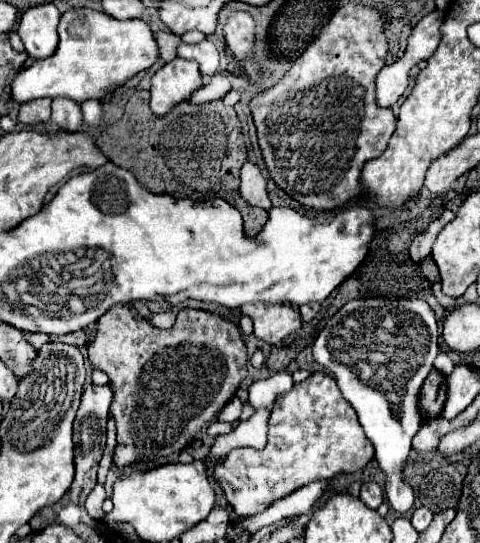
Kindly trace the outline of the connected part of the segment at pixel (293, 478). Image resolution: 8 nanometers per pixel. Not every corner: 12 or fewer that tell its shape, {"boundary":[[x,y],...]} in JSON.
{"boundary":[[335,379],[275,401],[213,477],[239,517],[373,459]]}

